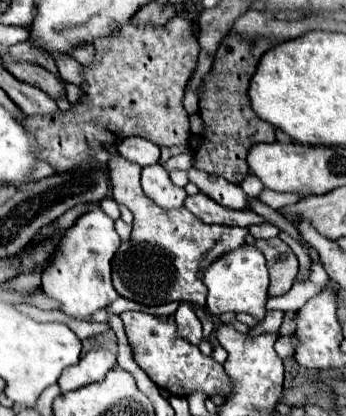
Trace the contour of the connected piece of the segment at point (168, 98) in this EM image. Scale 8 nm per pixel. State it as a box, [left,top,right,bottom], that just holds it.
[23,17,199,173]

